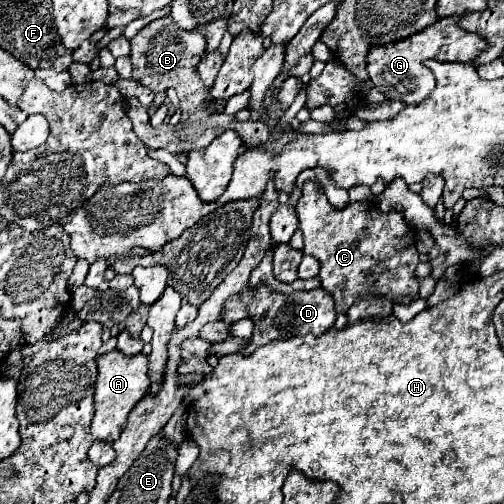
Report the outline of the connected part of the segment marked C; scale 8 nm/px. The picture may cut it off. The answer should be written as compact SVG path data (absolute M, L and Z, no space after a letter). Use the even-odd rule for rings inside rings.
M312 180L304 182L296 212L304 234L302 252L320 260L318 278L322 288L332 294L338 314L346 314L354 300L366 292L388 298L418 294L420 280L414 270L420 260L414 246L414 234L404 224L402 214L382 214L370 202L352 202L338 210Z

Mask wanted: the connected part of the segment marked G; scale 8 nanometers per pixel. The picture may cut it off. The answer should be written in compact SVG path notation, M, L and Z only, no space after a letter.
M458 16L438 18L436 24L422 32L416 32L396 44L386 44L384 48L372 48L368 54L368 74L374 86L384 92L390 100L400 100L404 104L420 104L434 90L434 74L424 66L424 60L434 58L440 62L472 62L488 46L488 40L466 32L460 28Z

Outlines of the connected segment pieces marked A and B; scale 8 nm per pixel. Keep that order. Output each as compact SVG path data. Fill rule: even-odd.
M118 350L98 356L98 378L94 392L94 418L92 418L92 436L102 442L114 442L116 436L124 430L128 420L128 412L136 406L136 402L148 392L148 358L144 354L124 356Z
M162 16L158 20L152 20L148 26L144 26L132 40L132 78L140 84L148 86L152 92L174 88L180 98L180 110L182 110L182 122L190 116L190 112L200 110L206 100L210 98L210 90L202 84L200 76L196 74L198 60L204 52L204 38L198 32L184 32L182 28L176 28L168 16Z

